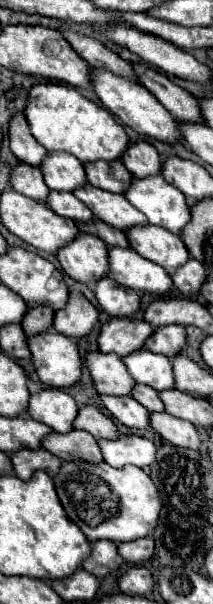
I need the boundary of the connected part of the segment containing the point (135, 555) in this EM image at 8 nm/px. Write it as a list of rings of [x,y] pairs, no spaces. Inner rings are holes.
[[[148,535],[148,537],[142,537],[140,541],[120,543],[118,545],[118,553],[122,555],[122,559],[126,563],[138,565],[142,561],[148,561],[154,555],[154,539]]]

